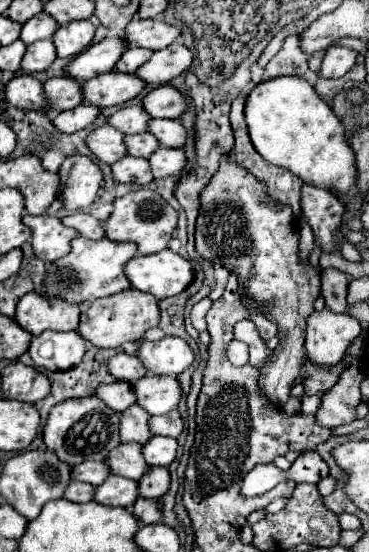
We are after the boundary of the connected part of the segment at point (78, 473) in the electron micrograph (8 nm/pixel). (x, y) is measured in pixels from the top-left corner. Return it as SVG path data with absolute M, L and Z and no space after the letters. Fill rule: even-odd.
M82 462L74 468L70 468L70 476L72 480L80 480L80 482L88 482L92 486L102 484L110 474L110 468L106 462Z

